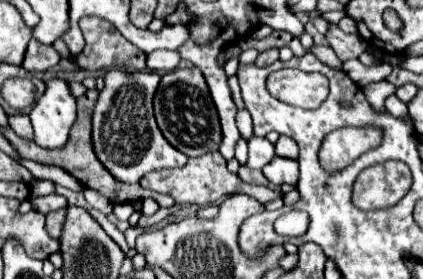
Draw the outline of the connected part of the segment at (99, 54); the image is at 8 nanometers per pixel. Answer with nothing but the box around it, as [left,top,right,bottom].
[74,17,146,69]

